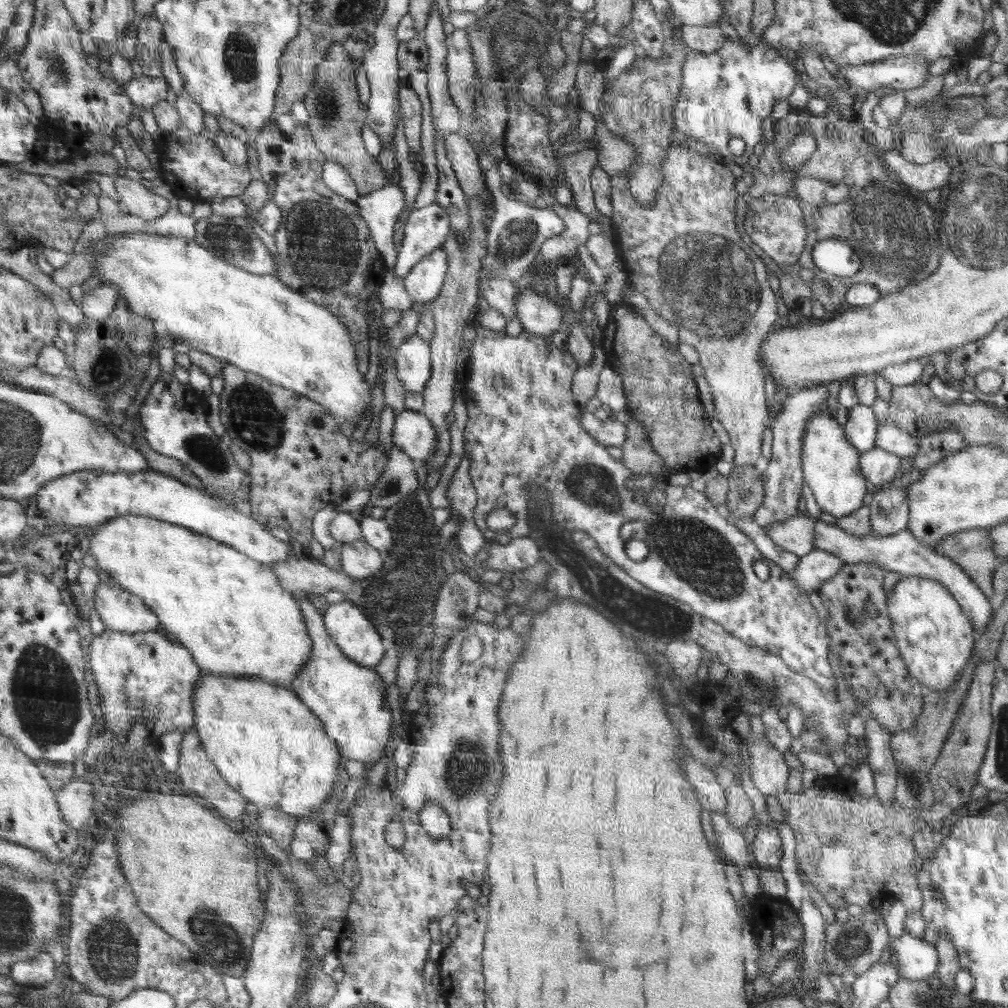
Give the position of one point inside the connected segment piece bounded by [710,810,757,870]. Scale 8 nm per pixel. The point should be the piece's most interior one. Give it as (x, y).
(735, 844)

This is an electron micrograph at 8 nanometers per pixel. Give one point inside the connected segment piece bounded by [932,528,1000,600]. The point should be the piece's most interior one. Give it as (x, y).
(973, 550)

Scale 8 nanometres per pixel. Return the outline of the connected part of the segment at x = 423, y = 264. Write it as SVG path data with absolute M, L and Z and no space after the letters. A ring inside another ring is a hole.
M442 246L414 265L403 280L413 302L432 302L440 294L447 270L447 254Z

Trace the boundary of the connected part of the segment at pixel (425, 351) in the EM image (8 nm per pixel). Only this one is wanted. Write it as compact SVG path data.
M418 335L407 338L394 350L396 375L406 392L421 393L433 374L430 345Z

